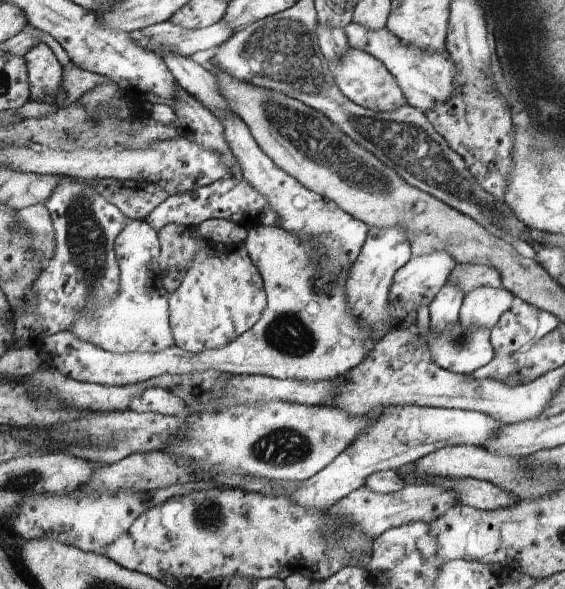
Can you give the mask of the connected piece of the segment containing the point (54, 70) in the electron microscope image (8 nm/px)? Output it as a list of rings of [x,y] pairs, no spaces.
[[[38,42],[25,54],[28,63],[29,90],[36,102],[54,102],[60,94],[63,66],[46,43]]]

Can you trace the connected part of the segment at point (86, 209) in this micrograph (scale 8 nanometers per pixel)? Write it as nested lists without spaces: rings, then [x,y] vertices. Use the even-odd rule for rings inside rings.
[[[72,177],[62,180],[45,205],[53,217],[57,250],[34,285],[32,292],[37,295],[34,306],[25,304],[22,310],[13,310],[16,329],[9,350],[35,346],[44,337],[70,331],[78,314],[94,312],[102,304],[114,302],[121,289],[116,240],[132,219],[94,190],[94,186]]]

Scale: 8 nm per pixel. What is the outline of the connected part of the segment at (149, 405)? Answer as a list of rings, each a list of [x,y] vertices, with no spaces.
[[[146,388],[140,397],[134,397],[129,410],[138,413],[160,413],[168,416],[178,416],[183,418],[182,410],[185,410],[185,402],[179,397],[175,397],[170,391],[162,388]]]

